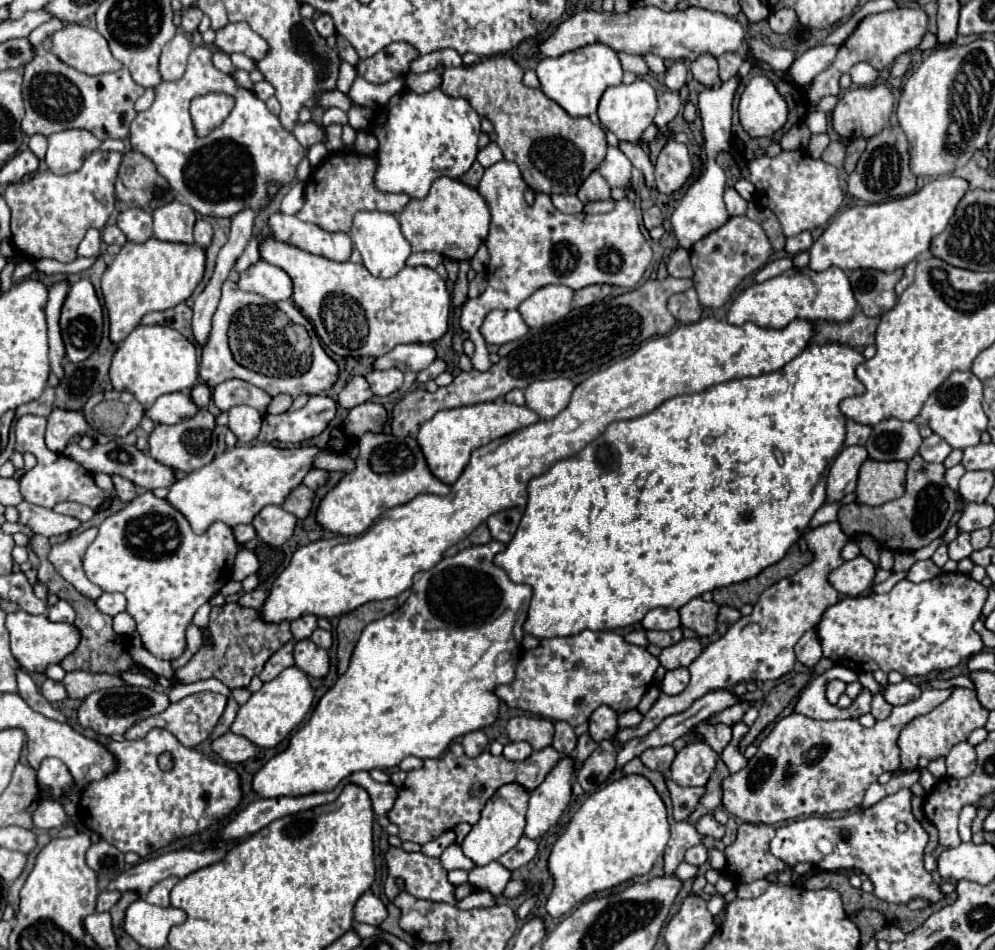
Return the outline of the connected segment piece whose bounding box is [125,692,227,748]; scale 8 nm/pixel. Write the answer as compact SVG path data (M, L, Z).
M201 692L201 694L191 694L175 704L171 704L163 714L157 714L157 716L151 716L147 718L147 722L139 722L139 726L133 726L131 730L127 730L125 738L127 740L137 740L137 738L143 738L151 728L163 728L163 730L169 730L171 734L177 736L177 740L183 744L183 746L197 746L199 742L207 740L209 734L213 732L215 724L219 722L223 710L227 706L227 696L223 694L213 694L213 692Z

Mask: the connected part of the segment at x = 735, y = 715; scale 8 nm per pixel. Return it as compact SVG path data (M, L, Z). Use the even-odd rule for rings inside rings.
M741 702L739 706L731 706L731 708L723 710L723 714L717 714L717 716L709 718L709 723L723 723L732 726L733 724L739 722L739 720L742 720L745 710L747 710L749 706L751 706L751 702Z

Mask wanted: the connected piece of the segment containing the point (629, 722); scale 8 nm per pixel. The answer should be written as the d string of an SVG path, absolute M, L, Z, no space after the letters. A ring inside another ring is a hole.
M637 708L625 710L619 714L619 728L627 728L627 726L637 726L643 720L643 714Z

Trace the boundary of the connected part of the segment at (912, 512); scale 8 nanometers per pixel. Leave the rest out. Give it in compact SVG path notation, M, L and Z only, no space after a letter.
M915 454L907 462L907 466L909 466L907 490L901 498L891 500L883 506L867 506L867 504L851 502L839 510L839 524L843 526L843 532L849 538L857 532L869 532L879 542L881 548L913 552L939 538L947 530L953 514L967 506L967 502L949 488L945 480L947 468L943 464L925 462L919 454Z

